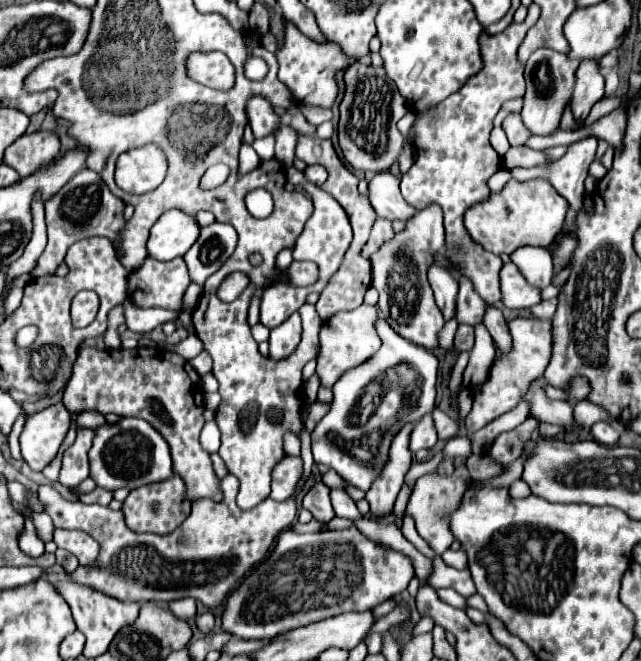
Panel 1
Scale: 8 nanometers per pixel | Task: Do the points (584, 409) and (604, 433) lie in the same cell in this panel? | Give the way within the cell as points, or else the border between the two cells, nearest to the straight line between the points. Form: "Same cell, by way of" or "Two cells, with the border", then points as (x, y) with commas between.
Two cells, with the border (590, 429), (592, 427), (592, 424), (595, 424), (599, 421), (604, 421), (608, 424), (611, 424), (613, 427), (618, 427)

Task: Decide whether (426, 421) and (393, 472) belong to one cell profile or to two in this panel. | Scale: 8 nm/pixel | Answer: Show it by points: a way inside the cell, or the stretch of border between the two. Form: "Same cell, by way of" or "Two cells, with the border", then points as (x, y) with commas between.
Two cells, with the border (414, 423), (414, 429), (411, 429), (409, 441), (410, 452), (414, 455)

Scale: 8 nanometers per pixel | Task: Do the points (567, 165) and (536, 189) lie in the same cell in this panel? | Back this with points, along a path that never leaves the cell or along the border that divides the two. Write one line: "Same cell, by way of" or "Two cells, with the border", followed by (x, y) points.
Two cells, with the border (513, 177), (522, 182), (546, 179), (568, 200), (569, 213), (567, 213), (563, 225), (564, 230)

